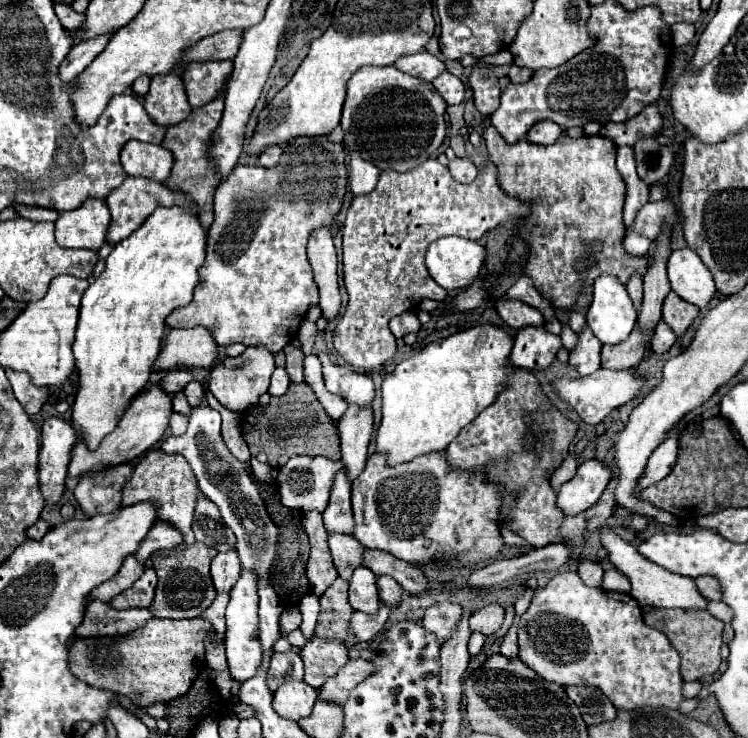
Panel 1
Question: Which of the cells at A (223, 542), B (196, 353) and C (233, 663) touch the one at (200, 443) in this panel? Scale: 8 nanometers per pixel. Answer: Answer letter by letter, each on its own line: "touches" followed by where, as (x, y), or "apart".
A: touches (222, 518)
B: apart
C: touches (257, 605)

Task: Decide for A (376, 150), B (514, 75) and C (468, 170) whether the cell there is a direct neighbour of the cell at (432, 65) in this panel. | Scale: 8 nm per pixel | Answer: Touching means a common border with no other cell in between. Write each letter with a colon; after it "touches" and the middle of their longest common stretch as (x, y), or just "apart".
A: touches (412, 75)
B: apart
C: apart

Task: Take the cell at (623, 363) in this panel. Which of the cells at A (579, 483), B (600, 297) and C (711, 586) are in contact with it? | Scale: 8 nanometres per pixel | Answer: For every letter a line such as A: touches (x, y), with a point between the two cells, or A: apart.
A: apart
B: touches (623, 341)
C: apart

